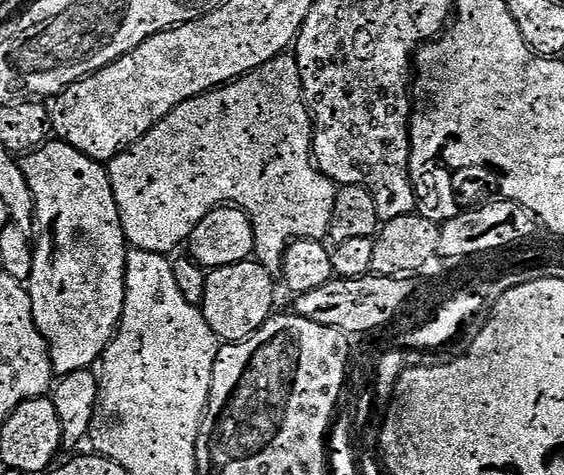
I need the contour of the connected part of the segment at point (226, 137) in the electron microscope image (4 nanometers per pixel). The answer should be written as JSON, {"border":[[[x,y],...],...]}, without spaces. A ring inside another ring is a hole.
{"border":[[[289,53],[276,55],[271,61],[267,61],[259,69],[251,72],[250,75],[235,80],[234,83],[217,87],[215,90],[203,93],[191,101],[183,101],[183,105],[179,105],[170,115],[163,117],[163,121],[156,123],[138,143],[134,143],[132,147],[109,160],[107,170],[113,186],[115,205],[119,209],[125,241],[130,248],[168,256],[169,251],[175,250],[180,243],[182,246],[188,240],[190,233],[195,229],[195,225],[199,225],[199,221],[203,221],[203,217],[207,217],[209,211],[214,211],[217,207],[232,205],[244,211],[245,216],[248,217],[253,226],[253,245],[259,252],[259,261],[263,265],[263,269],[270,272],[274,270],[275,265],[280,264],[281,258],[285,255],[285,250],[296,239],[321,241],[328,236],[329,226],[331,225],[331,209],[335,209],[335,197],[339,190],[337,184],[331,182],[314,164],[313,124],[309,117],[309,108],[305,105],[305,96],[301,93],[299,65],[296,58]]]}

